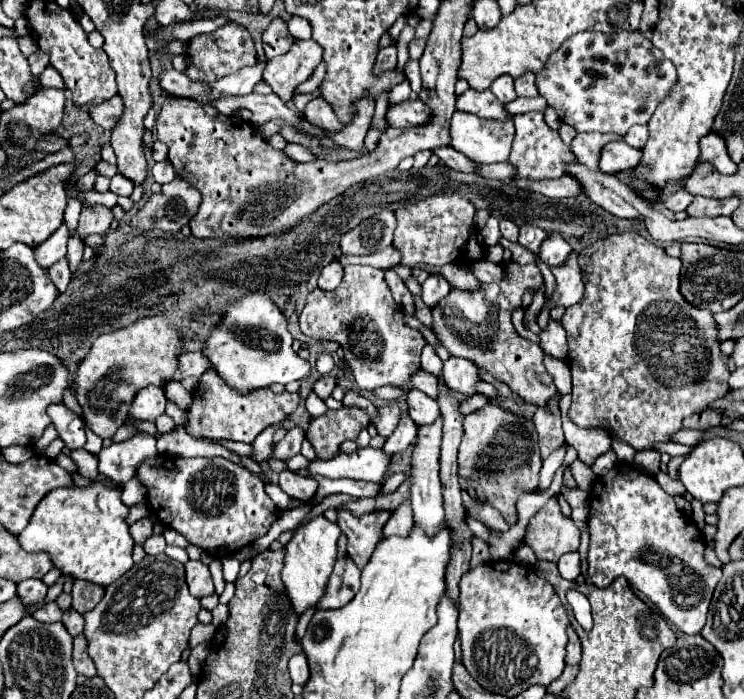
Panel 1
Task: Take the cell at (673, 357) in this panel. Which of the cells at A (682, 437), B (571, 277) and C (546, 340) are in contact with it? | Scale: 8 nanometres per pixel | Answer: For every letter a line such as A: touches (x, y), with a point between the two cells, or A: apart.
A: touches (674, 433)
B: touches (583, 282)
C: touches (566, 338)

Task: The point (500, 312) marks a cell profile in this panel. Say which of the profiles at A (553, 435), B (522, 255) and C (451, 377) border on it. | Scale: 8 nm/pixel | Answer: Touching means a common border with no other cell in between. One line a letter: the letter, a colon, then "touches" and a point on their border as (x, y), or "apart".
A: touches (548, 402)
B: touches (522, 265)
C: touches (466, 358)

